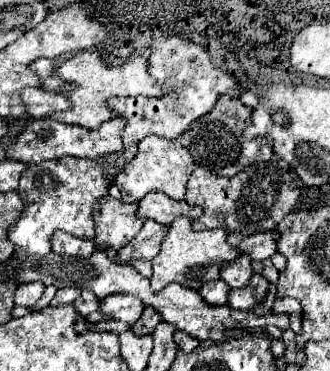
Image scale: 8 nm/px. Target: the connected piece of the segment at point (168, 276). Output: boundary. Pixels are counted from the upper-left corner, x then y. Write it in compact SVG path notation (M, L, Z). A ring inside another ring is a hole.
M186 216L176 218L170 224L168 238L162 242L160 254L152 260L152 290L162 290L170 282L178 282L184 288L200 290L202 284L210 280L218 280L220 266L230 264L240 256L240 250L228 244L228 230L216 228L216 230L192 230L192 220Z

